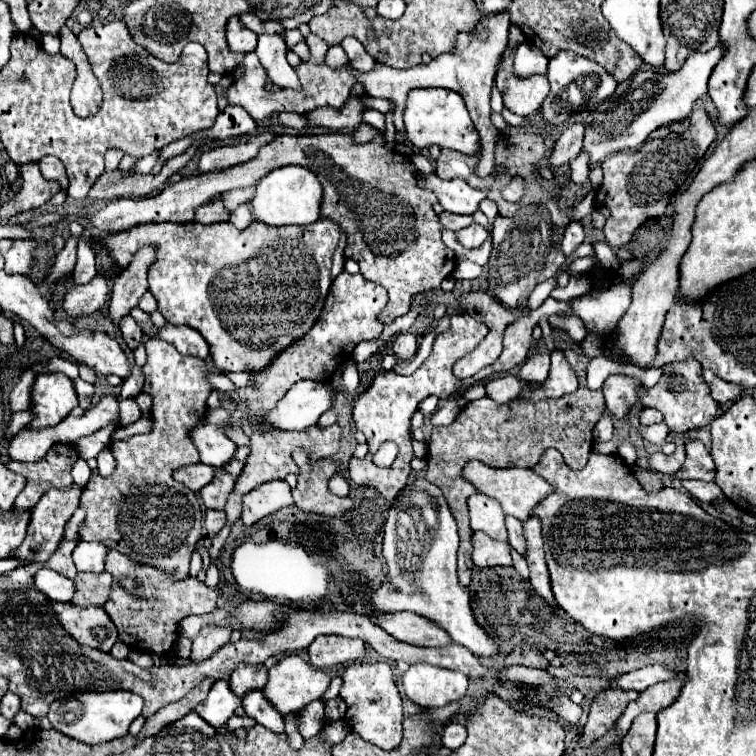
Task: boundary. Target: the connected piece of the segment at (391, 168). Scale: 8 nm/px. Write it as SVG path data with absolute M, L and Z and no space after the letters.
M323 133L323 135L279 135L273 143L261 147L257 157L251 161L245 161L237 167L221 169L221 171L211 171L211 173L201 173L195 177L181 179L175 185L167 185L159 195L155 197L143 197L143 199L113 199L105 209L95 213L93 217L93 227L101 233L113 233L113 231L123 231L129 227L135 227L139 223L161 223L161 221L175 221L175 223L189 223L193 221L195 209L201 207L203 203L209 203L215 195L221 195L231 189L239 187L249 187L255 181L259 181L263 175L277 167L285 165L303 165L311 169L319 181L323 183L323 203L321 203L321 217L331 219L343 227L347 233L347 247L345 247L345 257L355 259L361 267L361 275L373 283L383 285L389 291L389 303L381 311L377 319L381 323L391 323L399 315L405 315L411 309L411 299L417 293L425 293L431 289L437 289L441 285L441 279L449 277L453 273L453 265L457 265L455 253L441 241L441 231L443 225L439 223L433 203L437 201L437 195L433 195L427 189L417 187L417 169L413 163L409 163L407 157L397 157L395 151L385 149L383 145L383 135L373 139L371 143L365 145L355 145L351 133Z

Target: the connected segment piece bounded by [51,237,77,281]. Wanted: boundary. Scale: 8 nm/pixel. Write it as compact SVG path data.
M69 237L67 243L65 243L65 249L57 255L57 261L55 261L55 267L53 267L53 281L61 279L63 273L67 271L73 271L75 267L75 257L77 257L77 237Z

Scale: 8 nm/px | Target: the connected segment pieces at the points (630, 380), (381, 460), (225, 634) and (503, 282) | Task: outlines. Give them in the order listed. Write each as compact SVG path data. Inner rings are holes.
M621 373L609 375L603 383L603 397L605 397L605 405L607 411L615 417L615 419L623 419L629 415L631 407L637 401L637 389L643 383L635 377L627 377Z
M383 443L381 447L379 447L379 451L373 455L373 463L377 465L377 467L389 467L393 461L395 461L395 457L397 457L397 445L395 443Z
M205 627L193 641L193 651L191 651L191 661L201 663L209 659L213 653L217 653L223 645L229 643L231 629L221 629L221 627Z
M555 195L557 203L541 203L541 205L523 205L515 217L497 217L493 221L491 237L493 249L487 263L487 283L489 295L509 307L523 309L527 307L527 299L535 285L551 279L561 265L565 263L565 253L561 251L561 239L565 227L571 223L569 219L569 203Z

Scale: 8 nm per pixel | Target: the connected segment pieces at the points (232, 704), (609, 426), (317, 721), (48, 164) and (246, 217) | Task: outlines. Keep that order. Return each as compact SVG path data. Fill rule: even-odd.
M215 681L207 699L195 707L195 713L213 727L223 727L233 711L241 705L241 697L233 695L227 681Z
M605 413L605 421L601 421L595 427L595 437L597 441L609 441L613 435L613 417L609 413Z
M313 701L309 703L299 717L299 733L303 735L303 739L309 739L313 735L317 735L325 723L325 705L321 701Z
M45 156L39 161L43 177L47 180L57 180L63 189L67 189L67 174L63 163L55 156Z
M239 205L233 213L231 213L231 219L229 219L235 227L239 227L239 229L243 229L243 227L247 227L251 221L253 221L253 213L251 213L251 209L249 209L249 205Z

